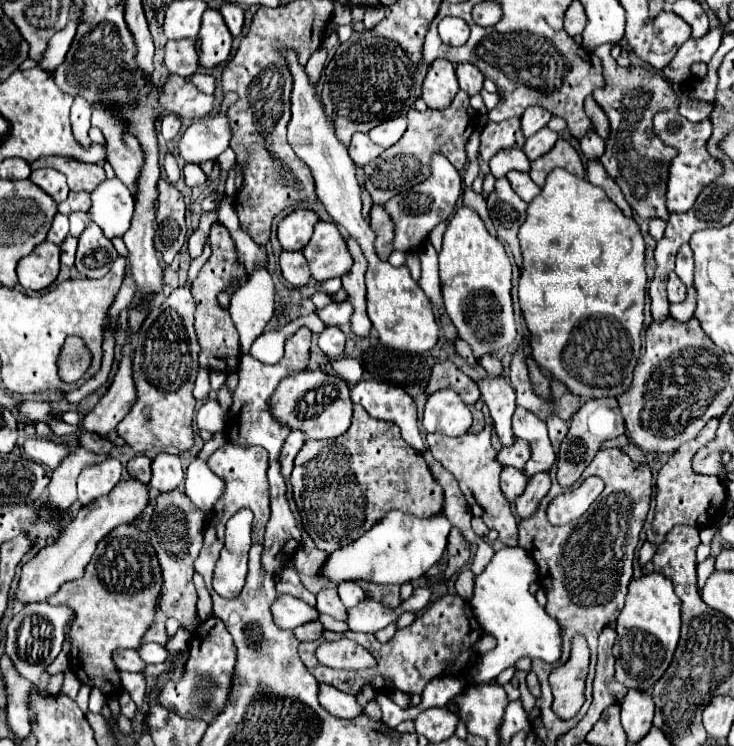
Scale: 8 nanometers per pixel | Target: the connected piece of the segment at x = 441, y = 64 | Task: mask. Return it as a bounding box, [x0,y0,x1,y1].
[422,59,458,109]

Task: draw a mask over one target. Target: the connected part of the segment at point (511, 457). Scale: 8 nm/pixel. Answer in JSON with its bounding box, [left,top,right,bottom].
[496,439,530,469]

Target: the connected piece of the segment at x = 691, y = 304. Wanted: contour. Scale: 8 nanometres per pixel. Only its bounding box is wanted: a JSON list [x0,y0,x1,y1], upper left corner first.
[670,287,696,321]

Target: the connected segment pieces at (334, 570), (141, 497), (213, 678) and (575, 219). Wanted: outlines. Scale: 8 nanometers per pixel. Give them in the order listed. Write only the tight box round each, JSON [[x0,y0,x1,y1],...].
[[324,511,452,585],[16,479,148,603],[158,617,236,723],[518,169,646,401]]

